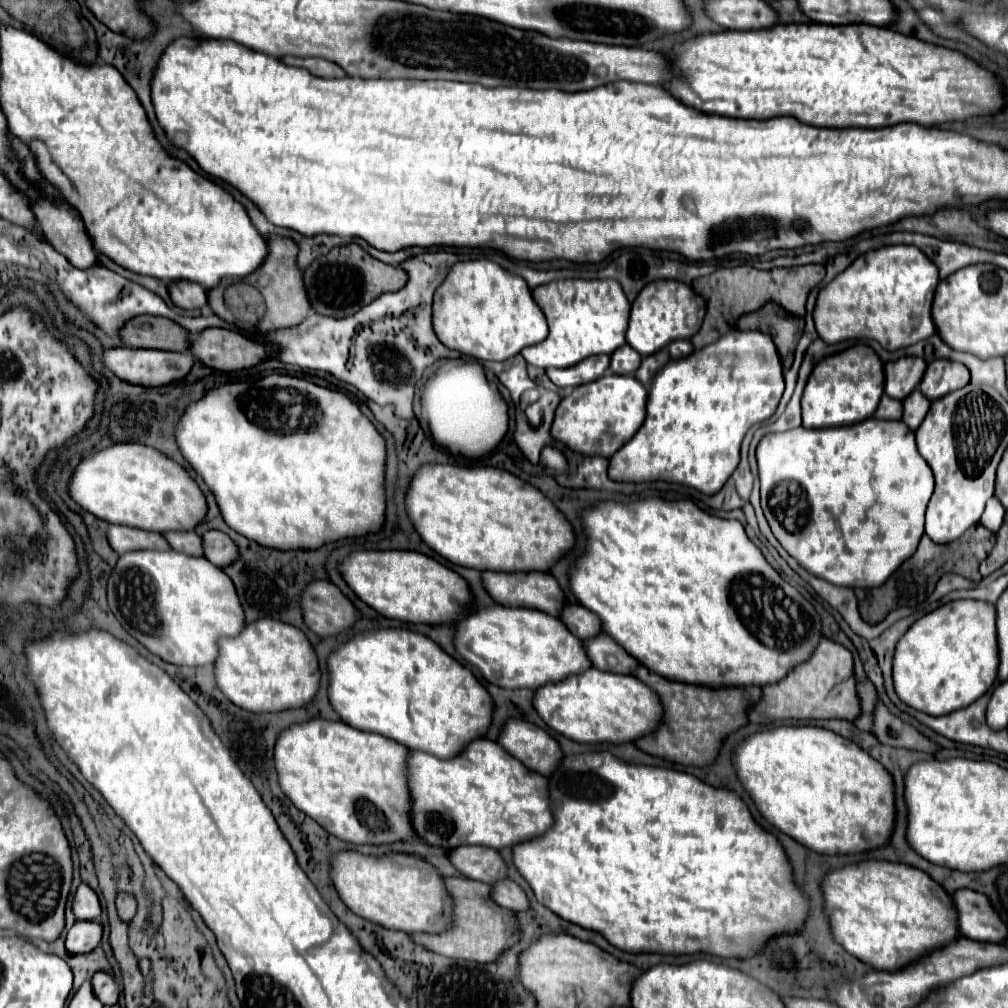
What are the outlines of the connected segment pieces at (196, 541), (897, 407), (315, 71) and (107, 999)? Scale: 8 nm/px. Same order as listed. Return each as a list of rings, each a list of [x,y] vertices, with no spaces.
[[[170,531],[164,535],[174,551],[186,553],[190,557],[202,557],[202,539],[198,533],[176,533]]]
[[[882,395],[874,417],[876,419],[902,419],[902,401],[892,399],[888,395]]]
[[[284,57],[282,59],[286,65],[292,65],[292,67],[302,67],[306,71],[310,71],[312,75],[316,77],[324,77],[324,79],[342,79],[346,73],[342,67],[334,65],[332,61],[326,61],[326,59],[318,59],[318,57],[310,57],[310,59],[302,59],[302,57]]]
[[[104,971],[94,973],[94,977],[92,977],[92,987],[94,987],[96,997],[100,997],[100,1001],[102,1001],[104,1005],[114,1005],[114,1003],[118,1003],[120,991],[118,991],[118,985],[116,985],[116,981],[114,981],[112,975],[108,975],[108,973],[104,973]]]

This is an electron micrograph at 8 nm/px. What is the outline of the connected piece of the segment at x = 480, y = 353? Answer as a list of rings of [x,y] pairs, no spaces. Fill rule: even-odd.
[[[476,259],[476,261],[462,261],[456,263],[440,289],[434,293],[434,305],[432,305],[432,329],[442,345],[448,349],[460,351],[464,355],[470,355],[474,359],[482,361],[506,361],[520,353],[528,345],[536,345],[546,339],[548,325],[546,317],[532,299],[532,293],[522,277],[516,277],[502,269],[498,263],[492,263],[488,259]]]

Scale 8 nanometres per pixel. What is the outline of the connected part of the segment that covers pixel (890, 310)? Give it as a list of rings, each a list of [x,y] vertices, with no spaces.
[[[888,245],[860,255],[848,269],[820,289],[814,323],[828,345],[846,339],[874,339],[896,351],[936,333],[930,309],[938,285],[936,265],[914,245]]]

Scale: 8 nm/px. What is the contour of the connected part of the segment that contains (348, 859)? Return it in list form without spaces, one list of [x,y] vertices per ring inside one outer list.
[[[356,851],[338,853],[332,859],[332,881],[342,897],[342,901],[352,909],[356,915],[378,923],[386,929],[404,931],[404,933],[442,933],[452,925],[452,897],[444,885],[444,877],[438,869],[418,855],[400,855],[392,853],[386,857],[368,857]]]

